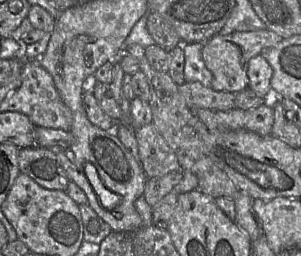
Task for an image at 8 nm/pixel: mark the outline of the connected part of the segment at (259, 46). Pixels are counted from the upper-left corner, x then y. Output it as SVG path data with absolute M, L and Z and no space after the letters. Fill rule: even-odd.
M263 30L234 32L228 35L216 35L203 43L202 58L206 68L212 73L210 88L214 91L237 93L248 88L248 65L251 58L264 49L273 47L282 40L275 32Z

